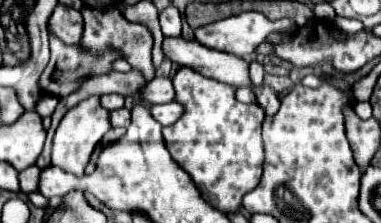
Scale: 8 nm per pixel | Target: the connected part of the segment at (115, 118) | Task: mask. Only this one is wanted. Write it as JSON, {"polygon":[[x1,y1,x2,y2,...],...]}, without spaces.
{"polygon":[[119,108,119,110,113,110,111,112,111,124,117,128,117,126,125,126,131,122,131,112,127,108]]}

